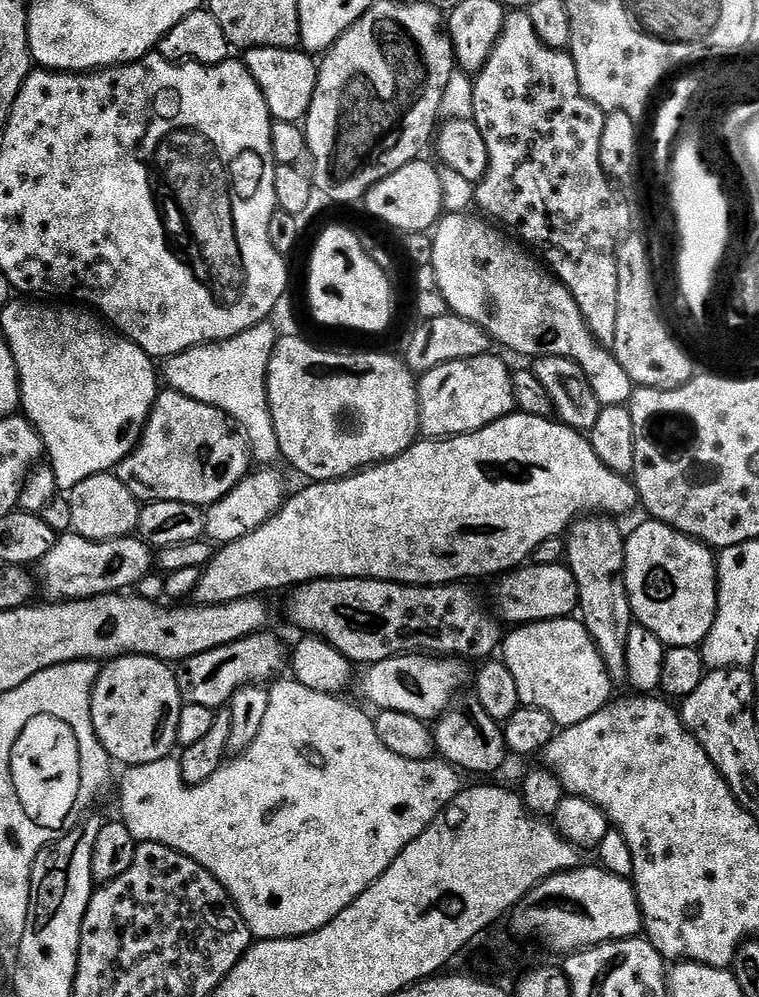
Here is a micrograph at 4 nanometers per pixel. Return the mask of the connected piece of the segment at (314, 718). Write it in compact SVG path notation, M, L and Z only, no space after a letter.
M289 682L277 683L276 689L271 689L268 697L266 719L262 722L262 730L258 730L258 738L248 749L239 756L238 760L209 778L202 788L189 788L178 785L178 772L171 763L142 764L127 769L124 781L120 784L120 816L119 819L130 830L130 834L149 844L165 844L177 852L184 848L192 852L192 858L198 866L205 868L228 892L228 896L236 904L242 914L246 926L252 931L257 941L286 940L310 936L321 932L328 924L348 911L351 904L367 892L372 885L377 884L386 874L386 870L406 850L406 846L414 843L422 833L431 827L442 815L442 805L448 806L453 802L454 789L448 779L454 774L453 769L444 762L432 760L406 760L398 758L386 746L382 746L382 738L378 738L373 717L367 716L358 708L346 704L340 696L331 696L310 690L306 686Z

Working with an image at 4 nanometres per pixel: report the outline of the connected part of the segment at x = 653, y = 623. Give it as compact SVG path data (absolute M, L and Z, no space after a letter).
M648 518L645 521L632 533L629 531L624 542L624 581L635 623L654 633L669 649L695 649L703 645L716 621L717 557L707 544L691 540L657 520Z

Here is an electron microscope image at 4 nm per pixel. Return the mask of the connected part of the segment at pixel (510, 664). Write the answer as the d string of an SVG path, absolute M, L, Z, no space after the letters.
M579 619L543 620L541 624L513 627L509 632L512 633L509 636L507 633L502 640L502 662L510 670L510 674L514 674L518 698L523 707L537 708L544 712L561 729L573 728L609 707L614 691L612 679L602 662L602 654L598 654L598 646L594 646L590 634Z

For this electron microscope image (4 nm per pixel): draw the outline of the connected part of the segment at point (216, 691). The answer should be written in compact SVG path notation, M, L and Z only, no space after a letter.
M269 634L248 636L238 643L203 652L193 660L183 661L179 669L180 694L184 704L204 706L213 710L223 709L231 705L233 698L241 688L267 685L267 680L275 681L280 667L285 667L286 652L280 649L280 644Z

